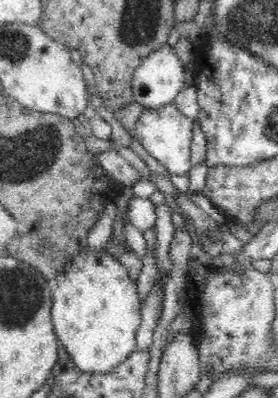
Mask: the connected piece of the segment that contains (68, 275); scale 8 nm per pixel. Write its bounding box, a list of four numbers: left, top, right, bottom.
[51,249,141,374]

